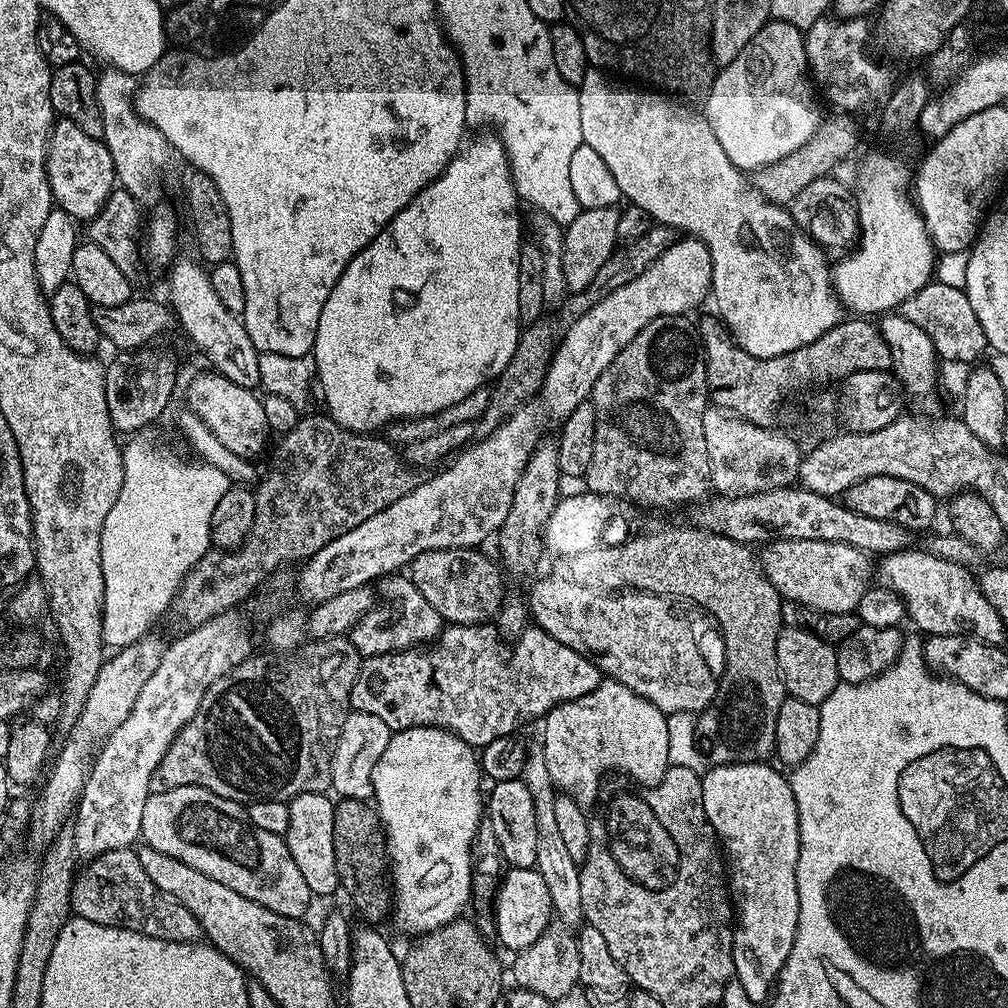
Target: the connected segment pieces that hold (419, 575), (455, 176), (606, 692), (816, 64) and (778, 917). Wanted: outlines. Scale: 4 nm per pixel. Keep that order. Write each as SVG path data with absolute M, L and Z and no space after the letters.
M435 548L423 551L408 567L408 576L426 602L438 611L445 623L474 625L491 621L502 607L506 596L501 565L469 548Z
M495 134L477 136L480 136L477 140L469 139L456 153L456 157L448 163L446 170L442 170L437 180L423 188L392 219L392 222L349 262L342 278L338 278L334 290L330 290L330 298L326 298L322 306L314 349L318 388L324 391L324 404L328 407L325 408L327 415L351 432L372 434L394 420L433 416L439 412L452 410L455 404L462 403L471 392L478 391L487 380L488 383L495 381L496 377L502 374L502 370L506 370L506 362L510 362L510 357L518 346L522 331L518 310L518 254L522 243L520 237L522 204L516 195L516 187L512 184L512 172L508 168L508 155L504 143Z
M601 679L600 685L590 690L590 694L551 708L543 717L543 724L542 751L552 784L585 810L597 803L604 772L629 772L637 785L653 788L662 782L670 767L666 713L616 680Z
M825 18L814 22L814 26L806 30L804 49L808 55L808 66L815 87L822 93L823 99L825 96L833 104L833 109L841 112L860 114L863 108L868 108L871 104L879 105L887 101L894 88L891 70L886 65L879 64L868 53L868 23L864 18Z
M771 763L758 764L718 764L709 767L700 777L702 782L702 810L706 810L706 818L726 853L727 863L730 865L730 888L734 893L734 908L738 913L738 919L734 924L732 933L732 953L734 954L735 980L746 990L746 994L757 1006L764 1004L764 999L771 997L774 985L780 979L782 966L786 966L786 958L790 958L790 950L794 946L794 938L798 930L798 854L800 853L800 819L798 818L798 806L794 802L794 790L791 779L779 772L779 767L771 768Z

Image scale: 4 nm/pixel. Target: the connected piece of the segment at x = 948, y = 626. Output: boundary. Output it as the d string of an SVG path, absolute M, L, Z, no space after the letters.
M912 551L892 552L879 561L880 568L878 564L881 582L893 588L888 590L898 597L907 619L909 616L928 636L974 636L988 644L1003 645L1006 626L994 606L986 602L977 577L971 576L965 565L943 560L930 551Z

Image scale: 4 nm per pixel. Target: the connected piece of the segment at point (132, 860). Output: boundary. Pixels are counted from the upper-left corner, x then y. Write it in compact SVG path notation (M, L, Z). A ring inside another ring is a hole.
M115 848L89 859L72 881L72 910L75 915L102 926L134 930L143 936L179 944L195 944L202 933L198 918L166 890L158 890L142 870L139 855L132 848Z

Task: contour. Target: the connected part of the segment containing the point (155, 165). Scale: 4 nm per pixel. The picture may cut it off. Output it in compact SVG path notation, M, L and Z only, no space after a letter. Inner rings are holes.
M105 67L103 71L95 77L96 101L102 114L103 142L110 150L110 158L114 158L119 187L128 191L141 206L159 205L164 192L164 167L174 160L173 146L166 142L162 130L137 114L134 107L137 77L117 68Z

